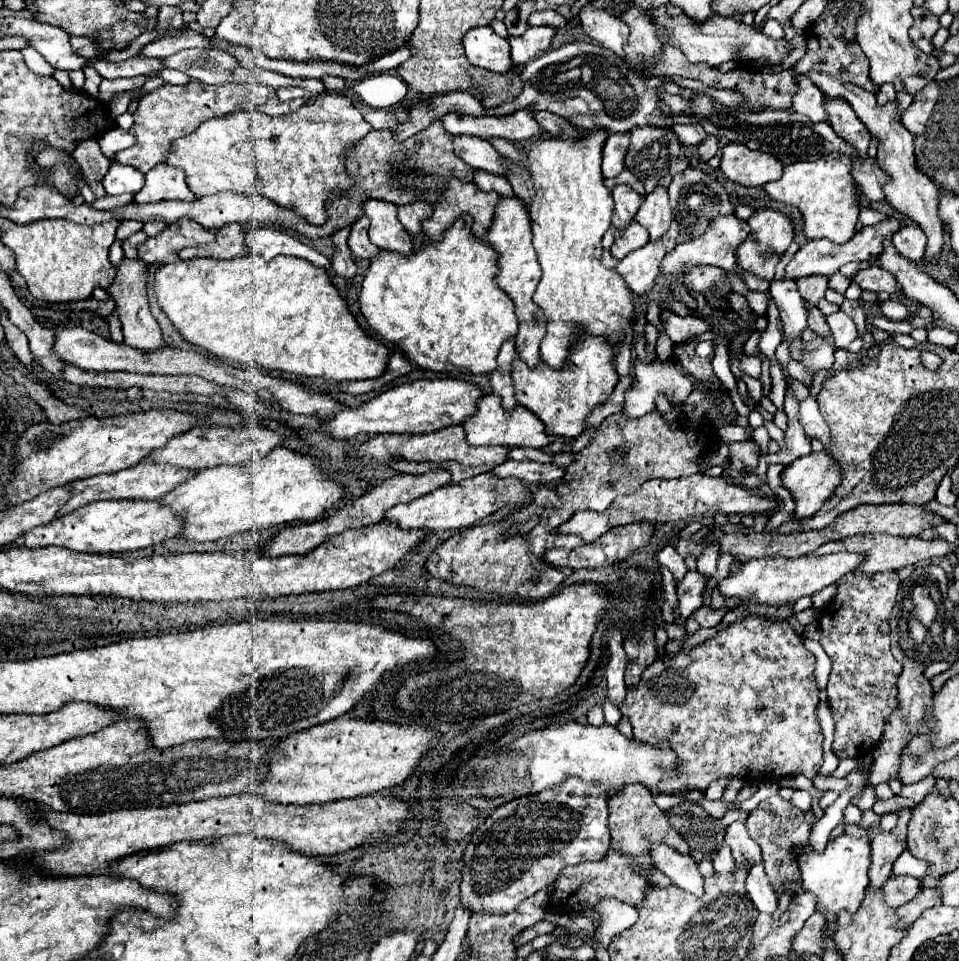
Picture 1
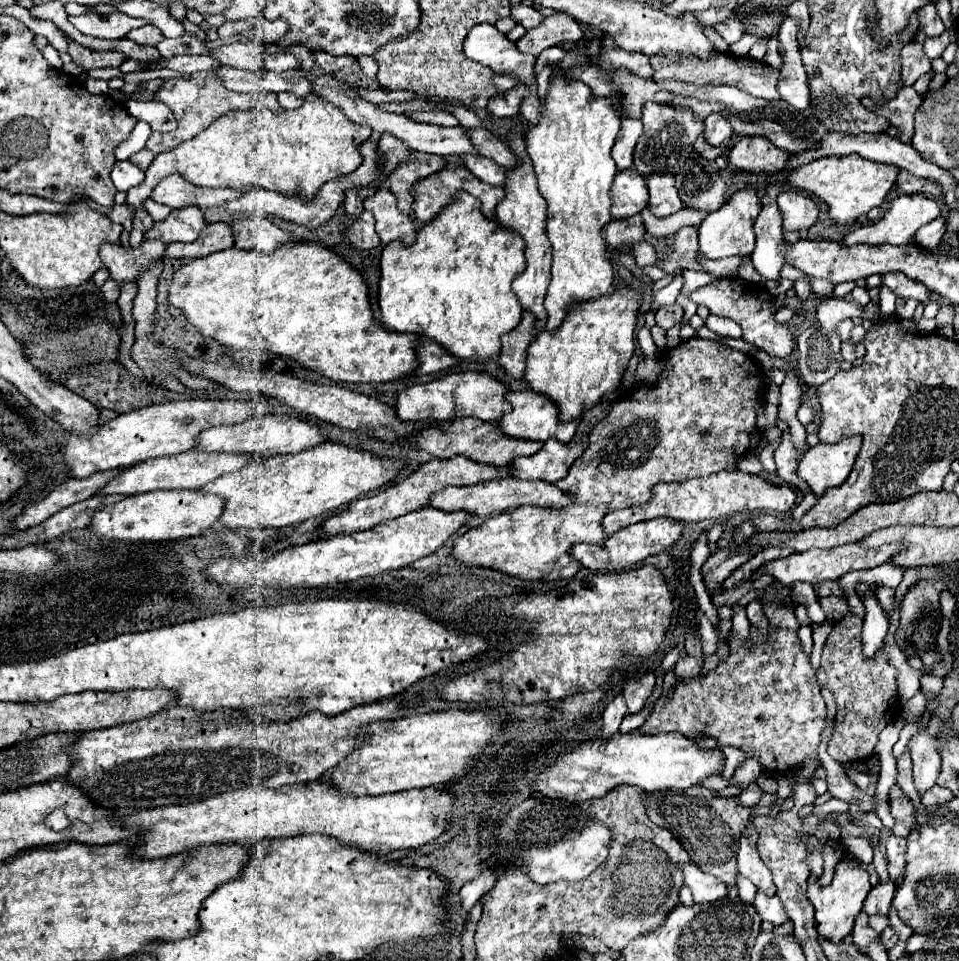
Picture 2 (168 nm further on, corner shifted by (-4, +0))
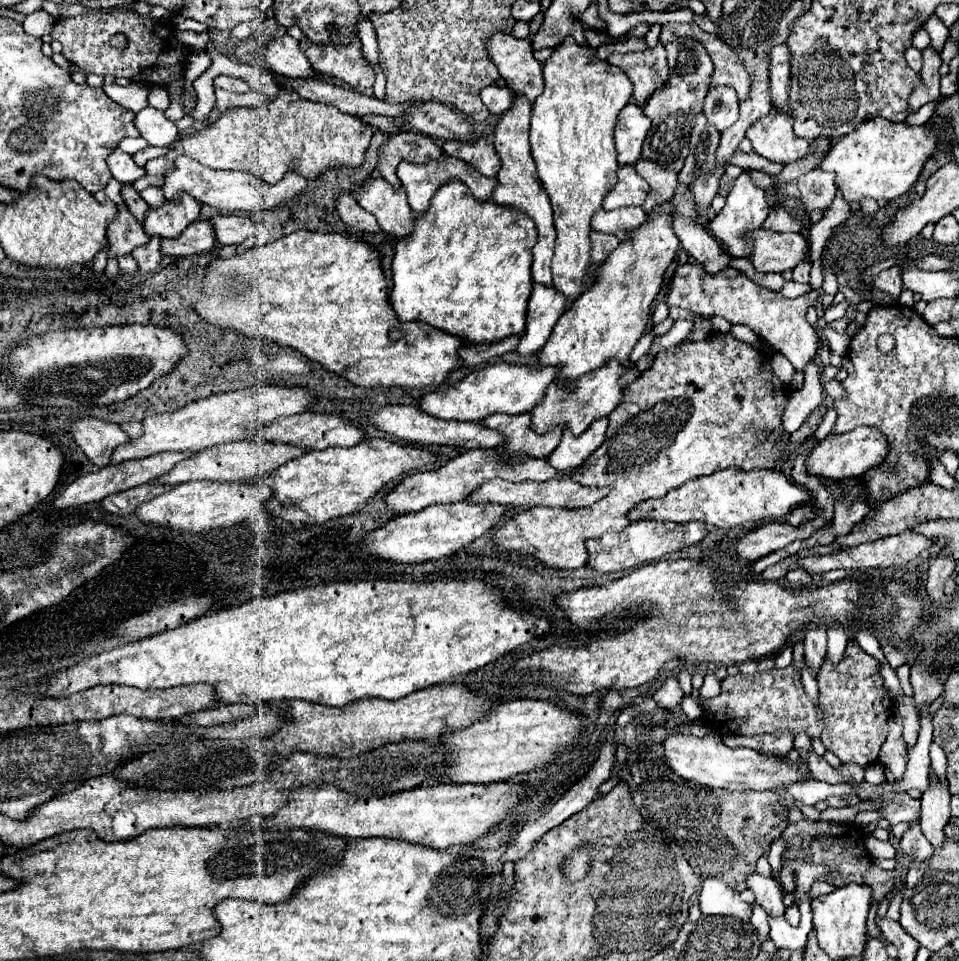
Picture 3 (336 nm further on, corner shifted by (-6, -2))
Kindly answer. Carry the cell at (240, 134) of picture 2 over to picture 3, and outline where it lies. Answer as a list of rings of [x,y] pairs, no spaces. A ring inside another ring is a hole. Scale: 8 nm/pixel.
[[[280,90],[266,106],[258,108],[228,108],[218,116],[216,124],[212,122],[204,130],[176,140],[172,152],[150,160],[146,174],[166,176],[178,154],[186,154],[214,170],[252,172],[268,184],[276,184],[286,174],[290,162],[296,162],[302,176],[310,180],[328,166],[360,166],[364,162],[364,152],[372,138],[370,124],[364,124],[358,116],[342,114],[330,104],[304,98],[290,102],[288,94],[288,90]]]

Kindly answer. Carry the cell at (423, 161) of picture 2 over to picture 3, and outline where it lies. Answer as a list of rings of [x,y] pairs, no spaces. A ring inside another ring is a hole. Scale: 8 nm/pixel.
[[[398,132],[388,136],[388,140],[378,148],[378,172],[384,180],[388,180],[394,188],[400,188],[400,180],[396,176],[396,166],[400,160],[412,162],[428,162],[442,156],[442,148],[428,136],[420,136],[420,132]]]

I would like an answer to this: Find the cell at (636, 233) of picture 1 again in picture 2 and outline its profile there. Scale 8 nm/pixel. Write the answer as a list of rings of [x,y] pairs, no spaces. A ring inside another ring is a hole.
[[[636,214],[634,218],[624,218],[624,220],[612,220],[606,228],[604,228],[604,238],[608,242],[610,248],[614,250],[626,250],[632,248],[634,244],[638,244],[644,238],[646,230],[642,224],[640,214]]]

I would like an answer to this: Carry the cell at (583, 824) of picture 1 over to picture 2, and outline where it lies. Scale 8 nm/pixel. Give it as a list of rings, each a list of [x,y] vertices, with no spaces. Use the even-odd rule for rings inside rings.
[[[528,798],[520,802],[504,820],[500,820],[494,838],[488,844],[484,868],[496,870],[498,874],[520,870],[532,882],[542,886],[558,880],[578,882],[580,878],[586,878],[608,856],[610,830],[606,830],[600,820],[590,818],[584,810],[572,814],[574,808],[576,804],[568,800]]]

